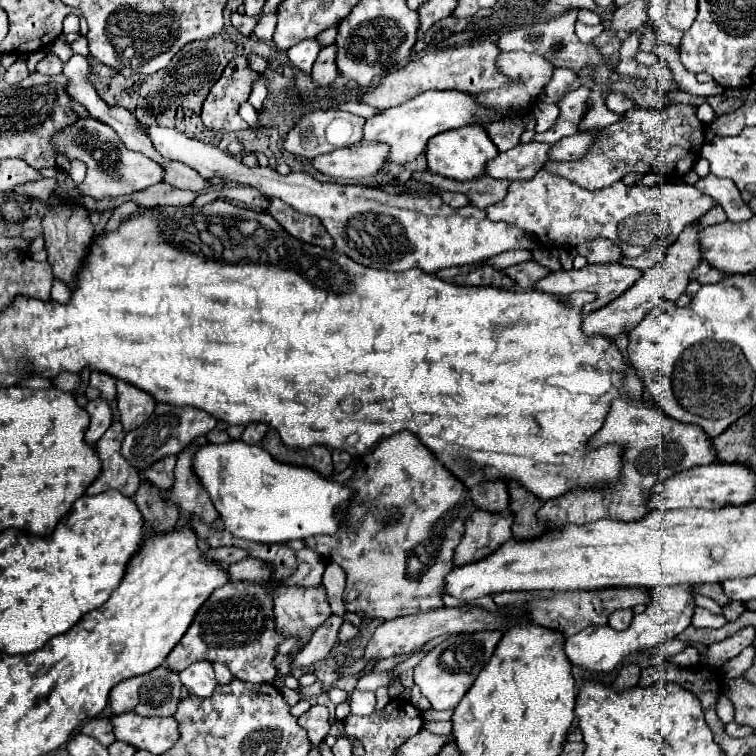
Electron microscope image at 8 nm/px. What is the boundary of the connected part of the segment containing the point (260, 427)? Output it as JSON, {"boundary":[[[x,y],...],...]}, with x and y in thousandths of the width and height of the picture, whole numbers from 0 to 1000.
{"boundary":[[[348,558],[329,561],[329,563],[324,566],[324,571],[321,571],[319,582],[321,582],[321,585],[327,585],[327,587],[343,587],[343,585],[345,585],[345,579],[351,577],[353,566],[356,566],[356,563],[353,563],[353,561],[348,561]]]}

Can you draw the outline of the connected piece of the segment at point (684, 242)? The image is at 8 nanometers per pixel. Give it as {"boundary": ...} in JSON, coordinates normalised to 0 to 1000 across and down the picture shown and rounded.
{"boundary":[[[922,294],[911,296],[911,302],[906,302],[898,310],[898,317],[884,328],[882,339],[877,348],[869,348],[858,354],[858,357],[853,357],[851,365],[848,365],[848,370],[840,373],[840,381],[835,378],[827,389],[821,389],[816,397],[811,397],[800,407],[795,407],[795,410],[782,413],[779,418],[774,418],[774,423],[771,423],[771,439],[774,442],[795,442],[795,444],[813,447],[821,439],[835,439],[851,423],[851,418],[861,407],[872,405],[880,397],[896,397],[906,386],[906,381],[911,376],[911,362],[930,344],[927,333],[925,333],[925,307],[930,307],[930,302]]]}

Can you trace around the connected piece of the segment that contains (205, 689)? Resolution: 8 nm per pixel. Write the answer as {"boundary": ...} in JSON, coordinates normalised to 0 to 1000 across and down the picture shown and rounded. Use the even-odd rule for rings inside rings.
{"boundary":[[[271,873],[253,878],[237,894],[242,899],[242,907],[250,913],[250,918],[258,918],[258,921],[266,921],[266,923],[279,921],[284,907],[287,907],[282,881]]]}

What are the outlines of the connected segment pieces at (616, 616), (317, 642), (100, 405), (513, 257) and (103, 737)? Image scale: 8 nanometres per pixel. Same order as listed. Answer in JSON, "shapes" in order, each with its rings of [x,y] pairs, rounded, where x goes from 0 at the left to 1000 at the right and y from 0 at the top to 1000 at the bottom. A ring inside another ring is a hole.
{"shapes":[[[[824,804],[824,807],[819,807],[819,810],[811,810],[811,812],[808,812],[806,825],[808,825],[813,833],[824,833],[824,831],[829,831],[829,828],[835,825],[837,815],[840,815],[837,804]]],[[[443,815],[435,817],[422,831],[422,836],[414,839],[409,854],[401,857],[401,862],[390,865],[385,870],[385,876],[393,878],[393,881],[409,881],[409,878],[417,878],[417,876],[427,873],[440,860],[440,854],[446,852],[446,839],[448,839],[451,825],[454,825],[454,817],[443,817]]],[[[128,526],[128,529],[118,532],[112,542],[120,550],[120,563],[112,574],[112,582],[115,585],[128,585],[139,574],[139,569],[147,563],[147,556],[149,556],[147,537],[136,526]]],[[[673,331],[673,333],[665,333],[649,344],[644,344],[644,349],[655,352],[655,354],[671,354],[671,352],[679,352],[679,349],[687,349],[687,347],[697,347],[702,344],[702,333],[700,331]]],[[[126,950],[126,952],[115,952],[115,955],[110,958],[107,968],[123,974],[123,976],[131,979],[136,987],[144,987],[144,984],[152,981],[147,950]]]]}

